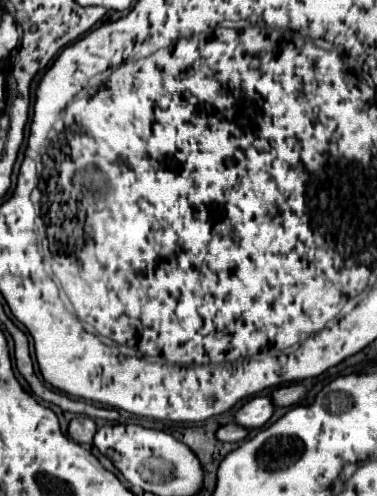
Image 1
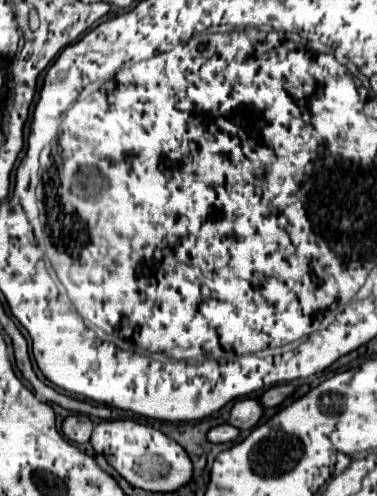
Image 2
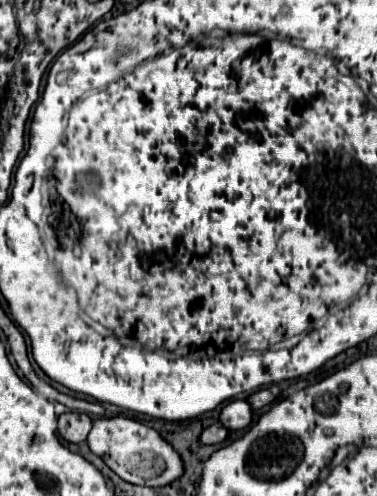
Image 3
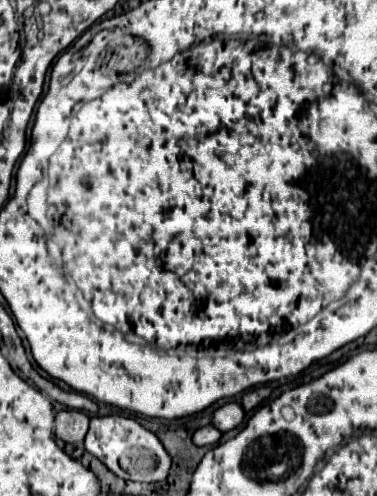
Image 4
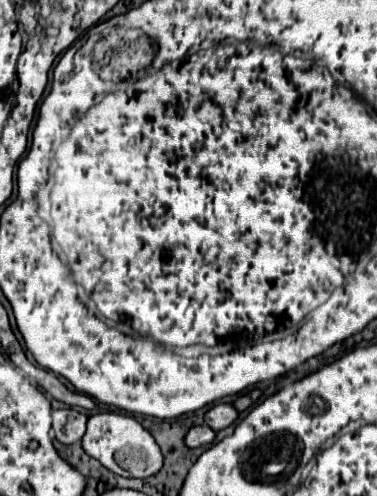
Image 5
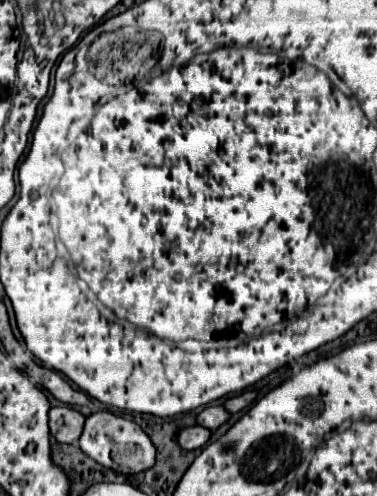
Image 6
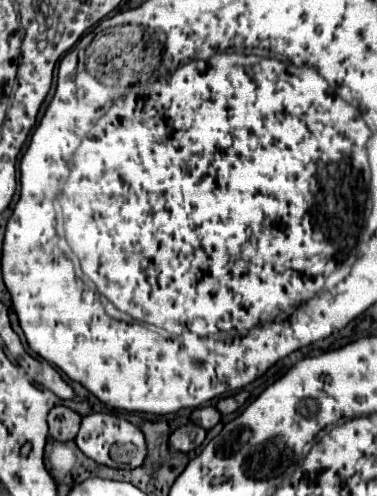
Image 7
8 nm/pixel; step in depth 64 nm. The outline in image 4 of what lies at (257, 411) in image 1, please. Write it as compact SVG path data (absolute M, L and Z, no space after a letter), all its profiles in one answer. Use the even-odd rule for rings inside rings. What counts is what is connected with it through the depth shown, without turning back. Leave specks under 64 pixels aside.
M228 402L224 406L220 406L216 412L214 412L214 418L212 418L212 424L216 428L220 428L222 432L228 432L236 426L240 426L244 422L244 408L240 402Z

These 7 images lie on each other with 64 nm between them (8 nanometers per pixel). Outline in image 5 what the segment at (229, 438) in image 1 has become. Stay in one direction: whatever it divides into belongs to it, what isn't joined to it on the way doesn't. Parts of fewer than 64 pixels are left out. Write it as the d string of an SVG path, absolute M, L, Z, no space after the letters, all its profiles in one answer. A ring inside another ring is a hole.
M194 426L188 434L186 434L186 444L190 448L198 448L198 446L206 446L216 438L216 432L210 426Z

